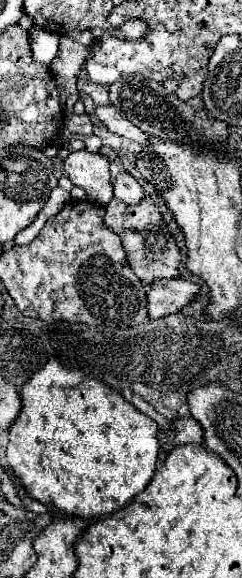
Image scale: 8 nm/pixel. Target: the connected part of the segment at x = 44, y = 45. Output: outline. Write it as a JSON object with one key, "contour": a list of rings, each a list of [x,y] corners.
{"contour":[[[31,27],[27,31],[27,39],[31,45],[31,53],[35,57],[37,63],[41,65],[51,65],[55,55],[57,55],[57,45],[59,45],[59,35],[57,33],[49,33],[41,27]]]}

